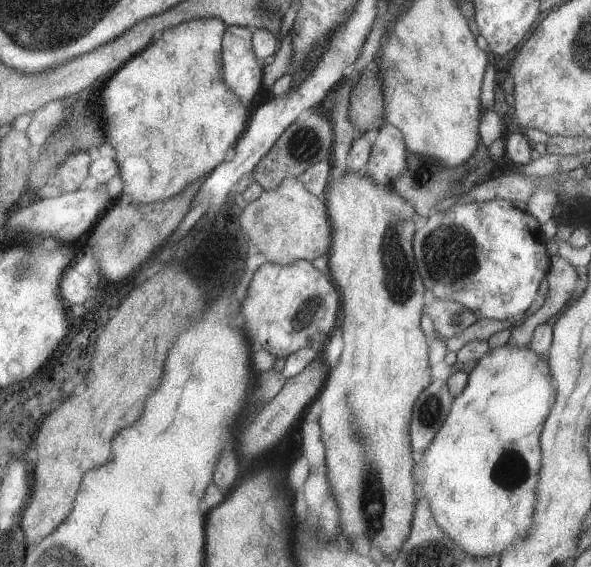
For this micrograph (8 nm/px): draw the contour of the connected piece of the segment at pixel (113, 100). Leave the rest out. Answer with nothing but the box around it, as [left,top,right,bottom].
[98,18,249,204]

